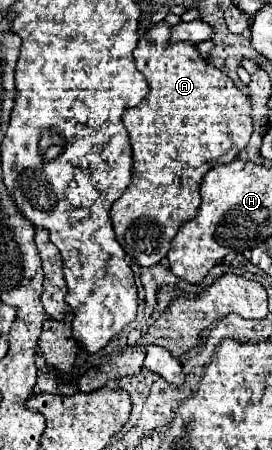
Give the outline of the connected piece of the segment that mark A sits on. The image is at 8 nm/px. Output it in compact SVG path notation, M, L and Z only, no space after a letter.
M155 24L149 32L145 32L133 56L137 70L149 82L149 94L139 106L127 110L123 116L123 124L129 132L133 148L133 174L123 196L111 206L111 220L123 250L139 266L155 266L167 256L179 226L185 220L197 216L201 204L199 184L205 174L213 166L233 162L233 158L237 158L239 152L247 146L251 138L251 104L229 76L199 56L195 44L169 44L167 24Z

